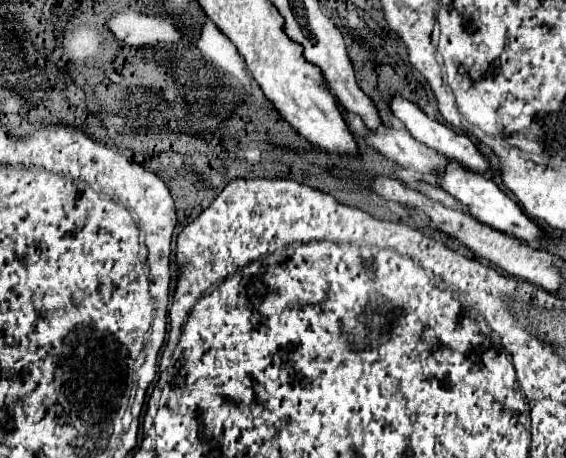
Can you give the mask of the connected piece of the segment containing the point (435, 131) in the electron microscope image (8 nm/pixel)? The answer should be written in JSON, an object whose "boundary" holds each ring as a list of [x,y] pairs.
{"boundary":[[[390,95],[388,105],[390,105],[390,111],[394,113],[394,117],[398,117],[398,119],[406,125],[406,129],[410,131],[410,135],[412,135],[414,139],[418,139],[420,143],[432,147],[434,151],[438,151],[438,153],[442,153],[442,155],[446,155],[446,157],[450,157],[450,161],[458,161],[458,163],[466,165],[468,169],[472,169],[472,171],[476,171],[476,173],[488,173],[488,159],[474,147],[474,143],[472,143],[466,135],[460,135],[460,133],[448,129],[444,123],[438,123],[438,121],[426,117],[412,101],[404,99],[402,95]]]}

